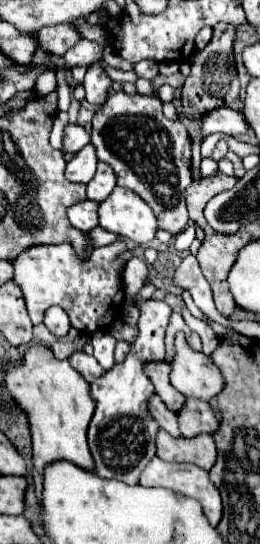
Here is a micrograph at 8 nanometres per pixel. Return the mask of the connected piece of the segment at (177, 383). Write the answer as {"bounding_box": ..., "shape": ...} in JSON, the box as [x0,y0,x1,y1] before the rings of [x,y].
{"bounding_box":[169,332,221,402],"shape":[[[181,332],[175,334],[175,356],[169,362],[169,368],[169,380],[183,396],[193,396],[209,402],[221,392],[221,372],[209,356],[193,350]]]}

